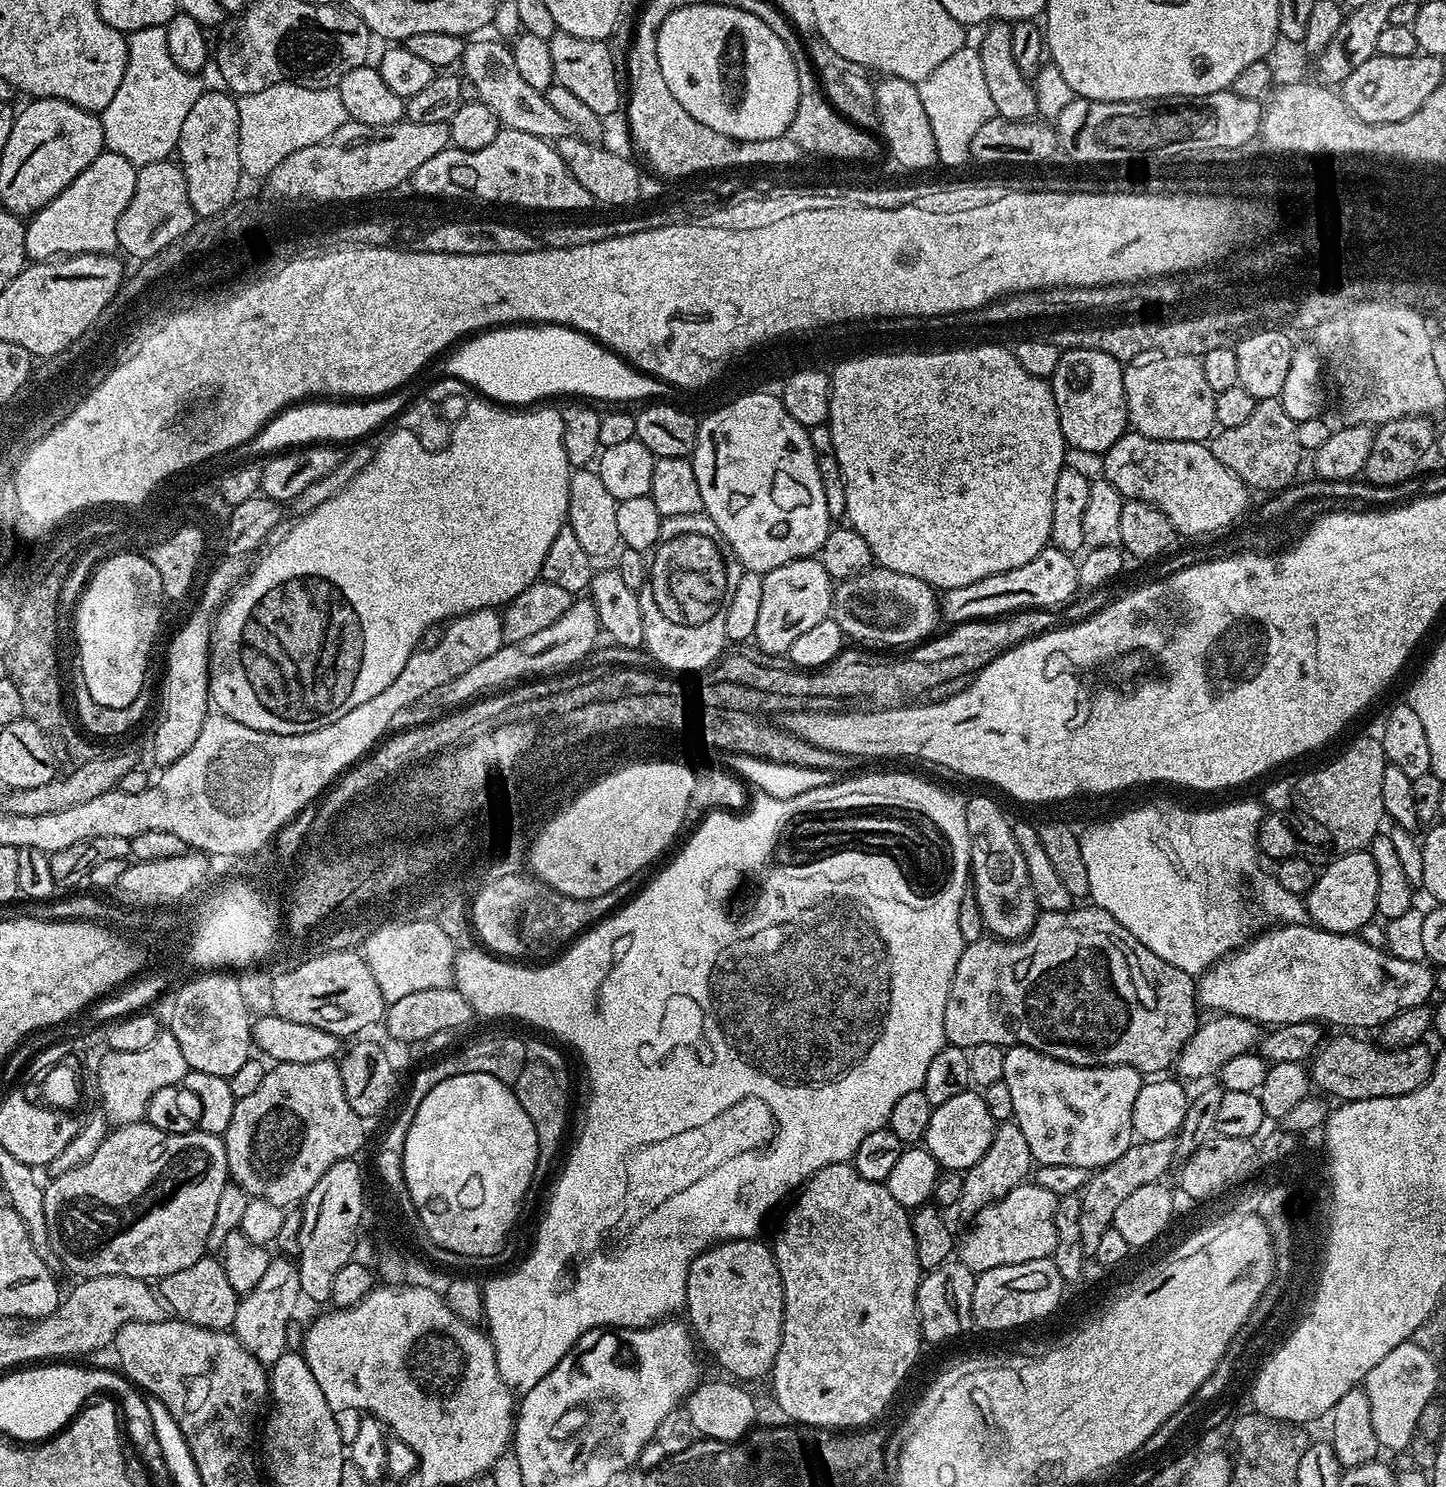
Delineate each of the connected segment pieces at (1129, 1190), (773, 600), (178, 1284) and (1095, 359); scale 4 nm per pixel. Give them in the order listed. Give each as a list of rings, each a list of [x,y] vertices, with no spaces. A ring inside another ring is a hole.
[[[1175,1139],[1140,1140],[1138,1146],[1128,1148],[1122,1158],[1114,1158],[1114,1162],[1089,1175],[1088,1181],[1078,1193],[1081,1202],[1082,1246],[1085,1253],[1094,1254],[1098,1250],[1102,1233],[1113,1227],[1118,1206],[1140,1186],[1152,1184],[1158,1175],[1168,1174],[1173,1167],[1172,1160],[1176,1159]]]
[[[816,558],[786,562],[786,566],[778,566],[763,573],[763,577],[762,602],[759,603],[754,644],[765,652],[765,657],[780,658],[776,656],[783,657],[804,631],[829,619],[834,581]]]
[[[205,1254],[194,1266],[178,1270],[178,1274],[161,1276],[158,1280],[158,1296],[165,1305],[172,1307],[171,1315],[199,1328],[231,1329],[234,1314],[240,1305],[240,1296],[230,1286],[223,1263],[215,1255]]]
[[[1092,349],[1061,351],[1058,370],[1054,370],[1050,383],[1064,442],[1069,449],[1103,454],[1124,435],[1129,427],[1128,407],[1124,401],[1124,369],[1110,354]]]

